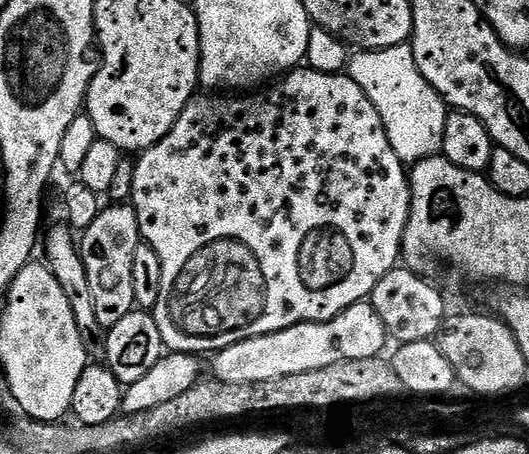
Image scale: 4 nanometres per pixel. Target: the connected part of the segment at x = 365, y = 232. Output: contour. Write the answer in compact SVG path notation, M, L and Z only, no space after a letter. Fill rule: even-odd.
M296 69L286 72L278 82L271 86L263 89L268 89L268 91L263 91L260 95L251 95L255 93L196 94L194 99L190 99L187 102L181 117L177 117L173 129L169 129L166 137L157 145L153 145L149 150L142 152L138 156L135 165L135 176L133 177L133 193L129 203L130 206L135 208L137 213L139 234L142 242L148 243L157 253L157 257L161 257L161 265L163 266L161 269L161 297L157 297L157 305L153 308L153 314L157 321L157 329L163 338L163 346L168 352L180 351L186 355L202 356L204 354L203 351L208 351L208 353L224 351L225 348L234 343L240 343L246 339L261 337L269 333L277 333L281 329L289 329L298 323L324 323L333 317L337 317L342 311L353 306L354 303L364 302L377 285L377 281L381 281L381 277L385 277L385 273L389 273L400 262L403 250L403 234L405 233L405 225L409 221L409 213L411 212L411 180L408 168L397 157L397 153L393 153L393 145L389 145L389 137L385 133L385 125L381 121L381 113L377 113L377 109L373 109L373 101L369 101L369 97L365 97L361 85L357 85L357 81L353 81L350 75L346 73L330 75L329 73L321 73L320 71L312 71L310 69Z

